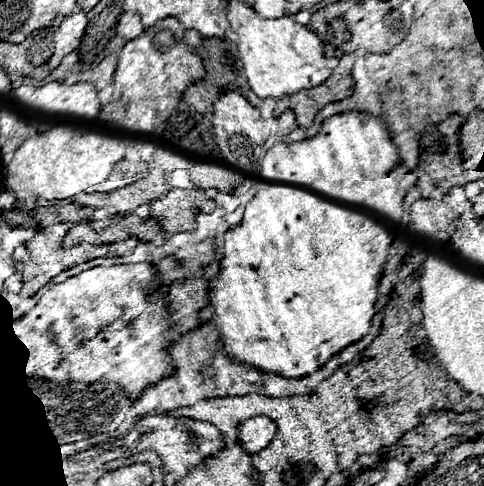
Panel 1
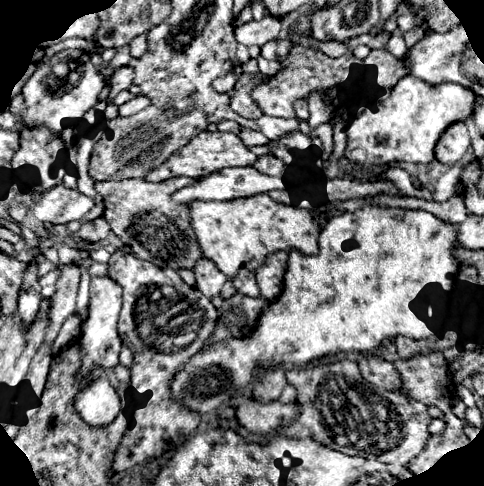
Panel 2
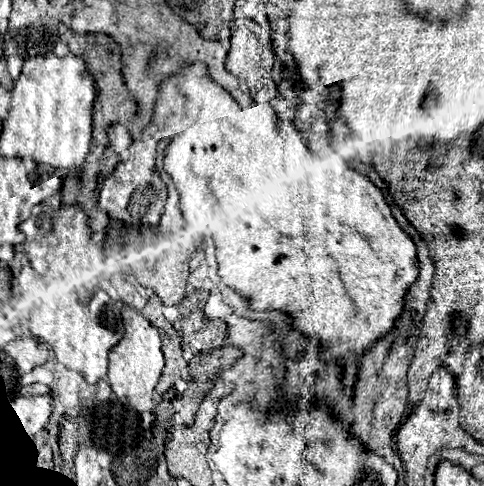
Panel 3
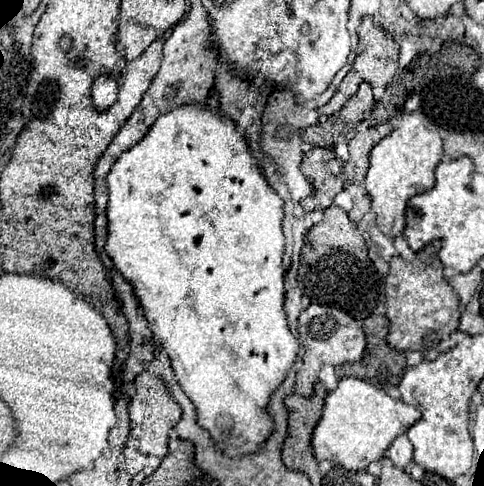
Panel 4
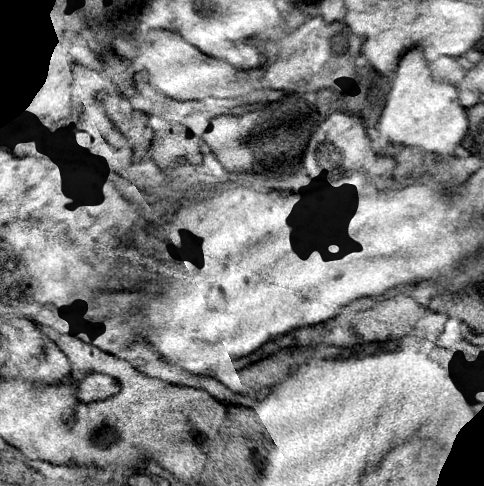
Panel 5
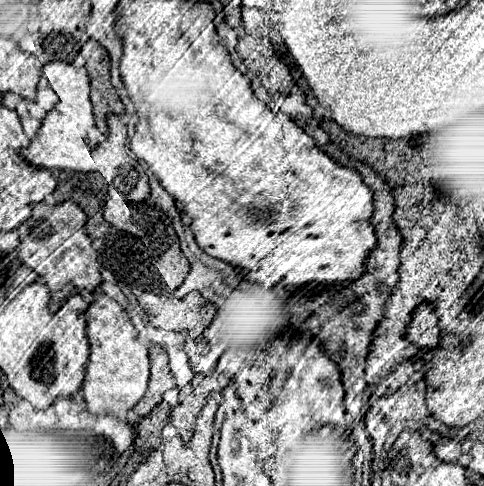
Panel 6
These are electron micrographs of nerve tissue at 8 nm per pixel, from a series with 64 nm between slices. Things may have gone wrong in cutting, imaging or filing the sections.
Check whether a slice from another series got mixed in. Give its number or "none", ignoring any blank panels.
2

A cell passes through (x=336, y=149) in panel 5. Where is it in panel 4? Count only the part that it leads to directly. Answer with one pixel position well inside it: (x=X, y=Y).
(x=330, y=335)

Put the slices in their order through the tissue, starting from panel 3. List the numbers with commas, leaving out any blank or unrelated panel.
3, 4, 1, 5, 6

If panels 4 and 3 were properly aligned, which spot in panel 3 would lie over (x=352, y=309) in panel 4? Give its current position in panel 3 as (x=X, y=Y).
(x=119, y=227)

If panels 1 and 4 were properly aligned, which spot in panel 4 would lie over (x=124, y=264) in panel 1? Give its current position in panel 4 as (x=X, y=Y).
(x=311, y=102)

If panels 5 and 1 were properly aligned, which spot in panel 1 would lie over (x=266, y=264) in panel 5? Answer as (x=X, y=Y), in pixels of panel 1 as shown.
(x=317, y=241)

